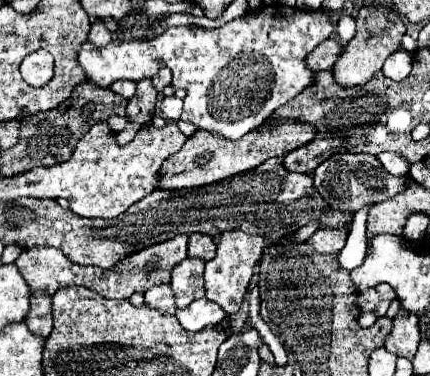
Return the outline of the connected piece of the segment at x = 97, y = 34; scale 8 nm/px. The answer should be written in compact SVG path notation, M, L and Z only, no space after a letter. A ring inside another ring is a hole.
M97 20L93 26L91 26L91 32L89 32L89 42L93 46L107 46L111 42L111 32L105 28L105 24L101 20Z

